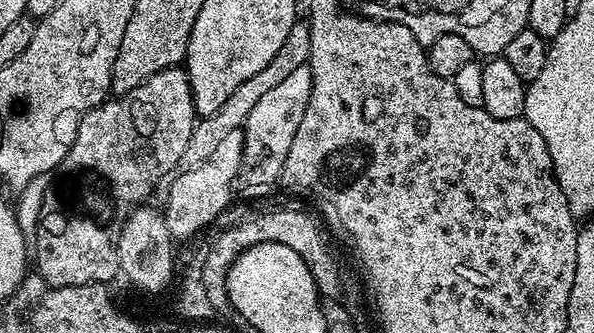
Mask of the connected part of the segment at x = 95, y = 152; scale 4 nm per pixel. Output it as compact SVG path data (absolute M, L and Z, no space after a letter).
M183 66L174 68L166 68L157 74L153 74L153 78L149 78L141 86L137 86L133 90L129 90L118 98L112 99L110 102L99 104L93 110L89 110L81 118L79 129L77 130L77 138L73 142L73 146L69 150L69 154L65 154L65 158L59 163L57 171L54 173L55 185L51 188L51 193L43 200L43 205L39 208L39 225L35 228L35 240L33 236L33 260L39 263L37 275L46 282L51 288L60 288L61 286L81 286L82 284L101 284L106 285L107 280L111 280L114 276L120 275L119 271L119 255L117 254L117 246L121 238L121 230L123 223L132 211L144 203L143 200L155 188L155 183L162 176L170 177L172 173L179 168L181 162L181 154L185 154L185 145L189 142L189 134L193 134L197 117L195 107L193 106L193 94L189 86L189 78L187 77L187 69Z

